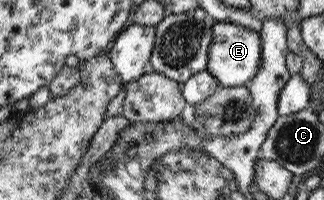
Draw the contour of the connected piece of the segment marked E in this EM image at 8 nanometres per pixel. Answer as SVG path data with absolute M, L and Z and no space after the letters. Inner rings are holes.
M216 22L214 25L214 38L212 38L210 61L207 70L210 75L220 83L220 87L246 87L256 78L263 64L263 40L260 33L244 29L235 24Z

